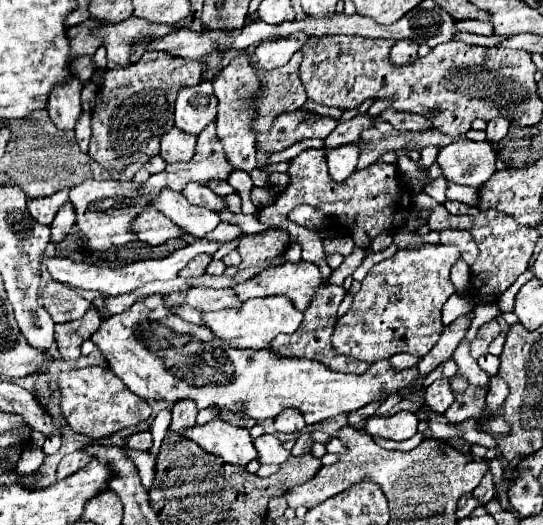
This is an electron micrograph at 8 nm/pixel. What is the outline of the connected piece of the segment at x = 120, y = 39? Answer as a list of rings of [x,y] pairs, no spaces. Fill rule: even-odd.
[[[129,17],[127,21],[121,21],[117,25],[97,29],[97,35],[103,37],[103,45],[107,47],[107,69],[119,69],[129,65],[131,47],[143,37],[157,39],[157,35],[167,35],[173,29],[175,27],[149,23],[139,17]]]

